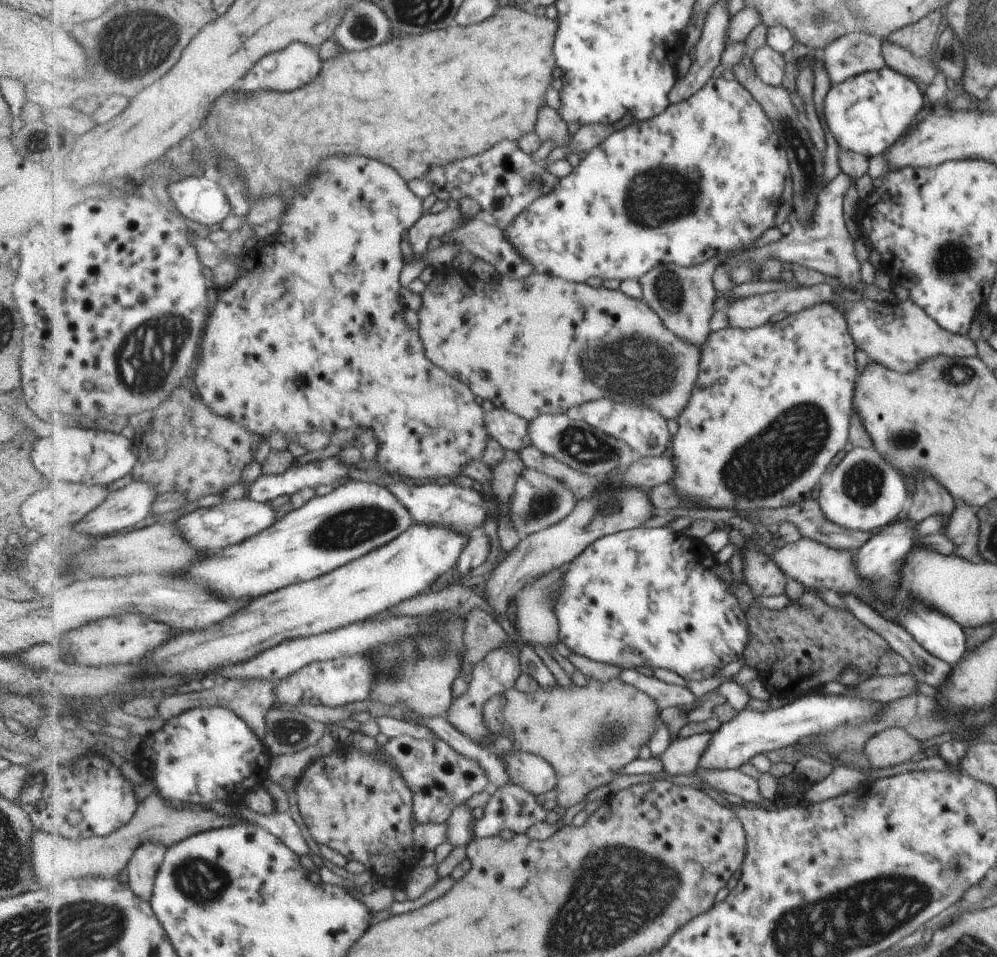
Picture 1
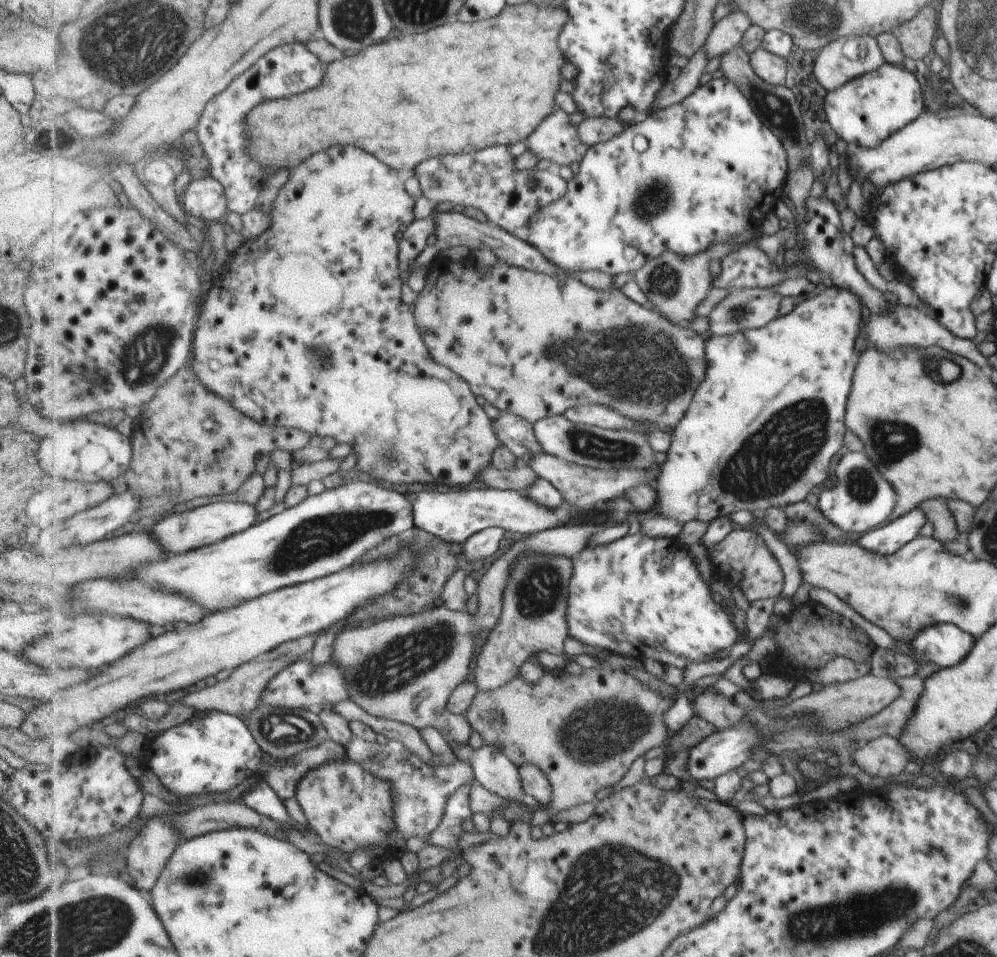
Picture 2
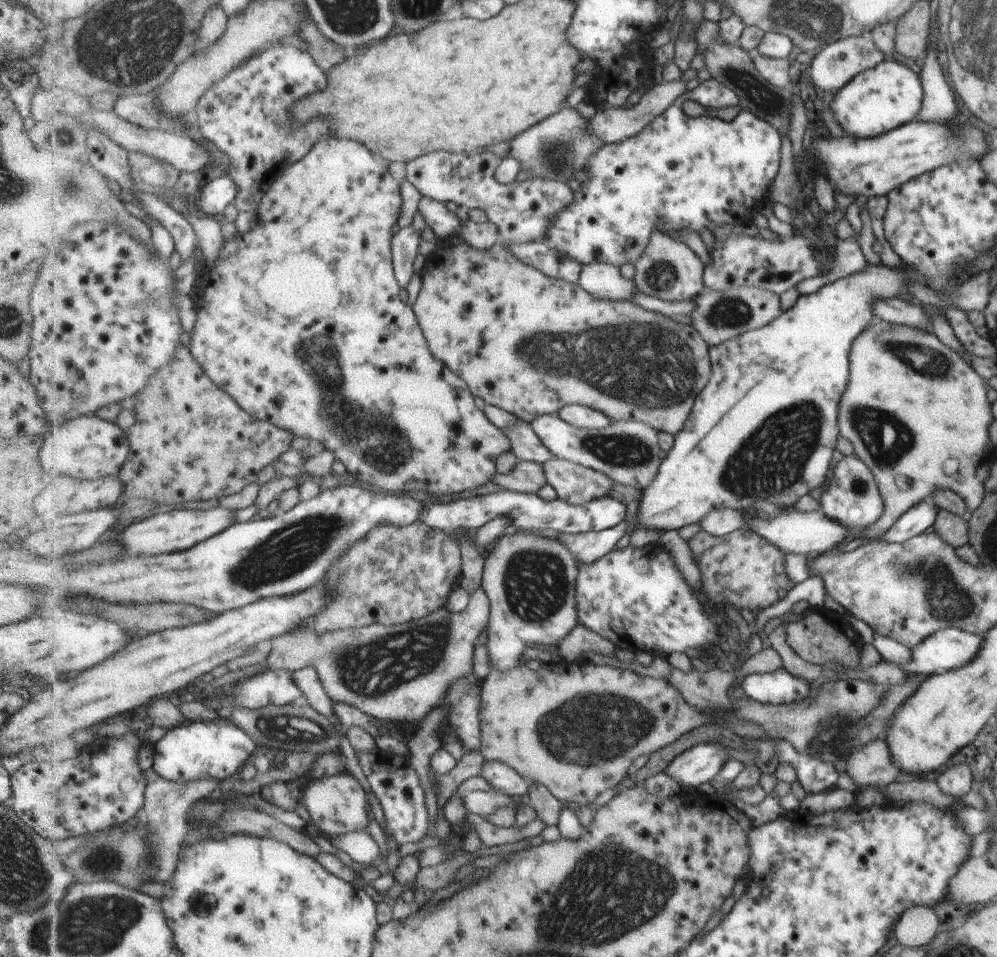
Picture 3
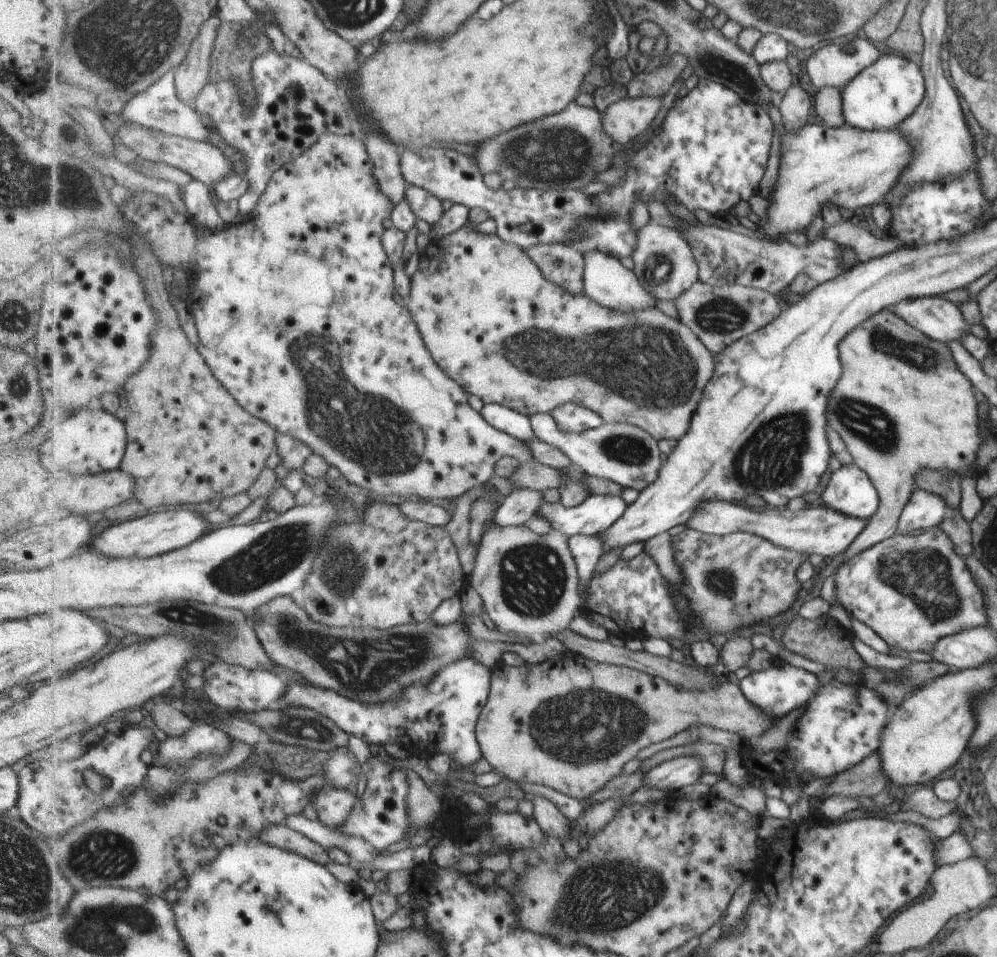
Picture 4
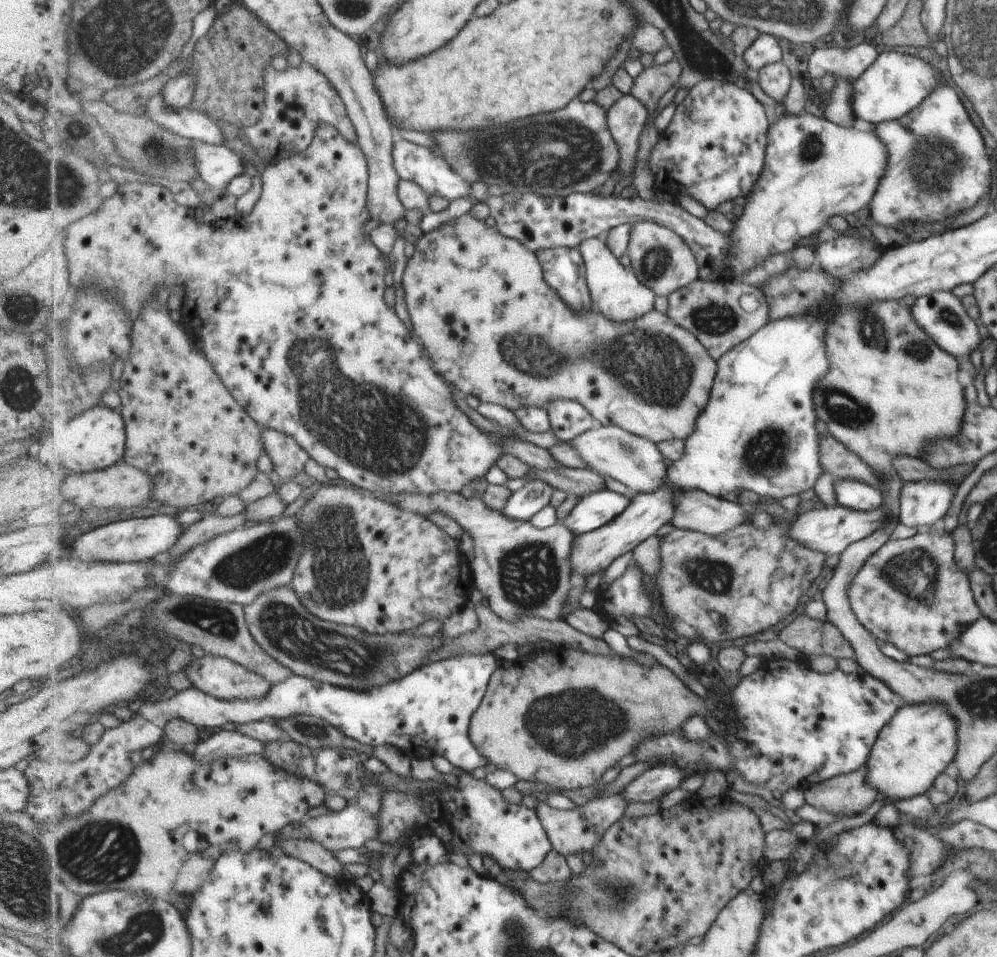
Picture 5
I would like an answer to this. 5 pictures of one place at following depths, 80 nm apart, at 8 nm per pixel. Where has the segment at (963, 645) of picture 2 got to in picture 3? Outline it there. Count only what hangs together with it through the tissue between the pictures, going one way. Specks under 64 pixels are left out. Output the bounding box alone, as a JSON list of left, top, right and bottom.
[911,628,981,676]

